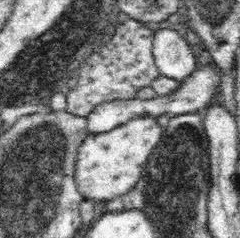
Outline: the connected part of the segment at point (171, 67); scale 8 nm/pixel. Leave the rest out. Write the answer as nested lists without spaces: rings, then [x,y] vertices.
[[[156,28],[152,52],[161,76],[182,80],[197,67],[197,50],[184,36],[171,37],[167,29]]]

